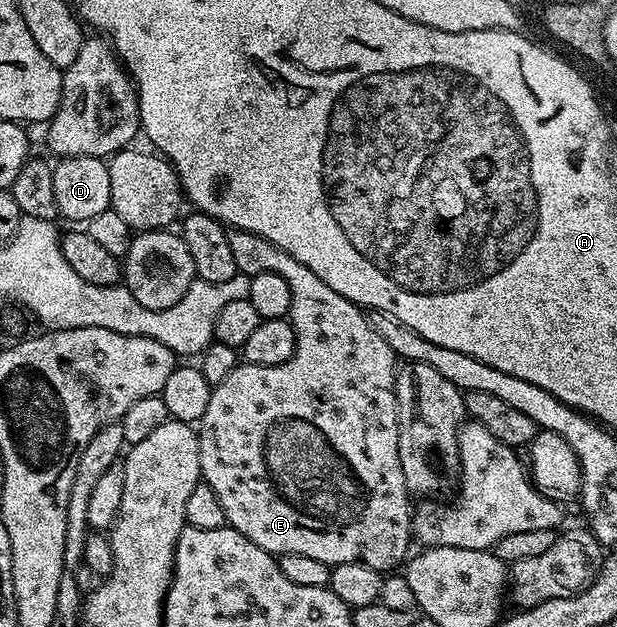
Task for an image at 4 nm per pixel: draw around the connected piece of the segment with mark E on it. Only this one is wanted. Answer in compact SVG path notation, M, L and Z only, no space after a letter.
M231 228L228 231L228 246L232 250L232 259L236 261L239 273L275 272L280 274L280 278L284 278L284 282L288 282L288 290L292 290L292 306L288 319L294 328L294 353L288 358L288 362L280 362L276 366L256 366L240 362L234 367L232 374L224 378L224 382L211 387L208 410L204 410L196 425L201 479L216 494L226 515L226 524L244 534L244 538L256 542L256 546L260 546L265 552L305 554L307 558L316 558L331 566L358 560L383 574L393 573L397 569L394 567L398 563L401 565L411 551L410 500L412 501L412 494L404 482L404 470L400 470L398 408L394 393L396 357L393 350L388 346L388 342L384 342L384 338L380 338L369 315L363 309L344 298L344 294L336 294L336 290L332 290L328 282L316 278L316 274L312 274L312 270L308 270L304 262L296 262L292 254L280 250L280 246L268 242L268 238L260 238L260 234L252 234L248 230Z

